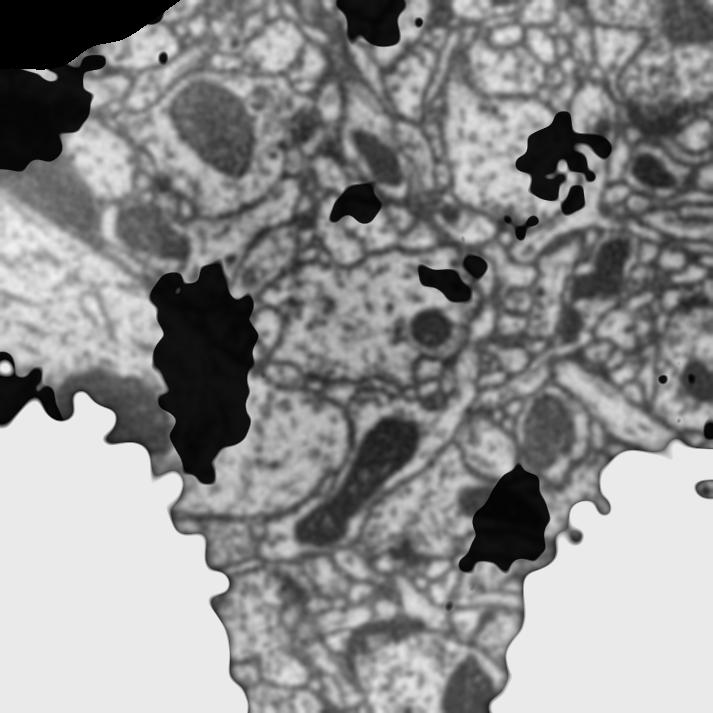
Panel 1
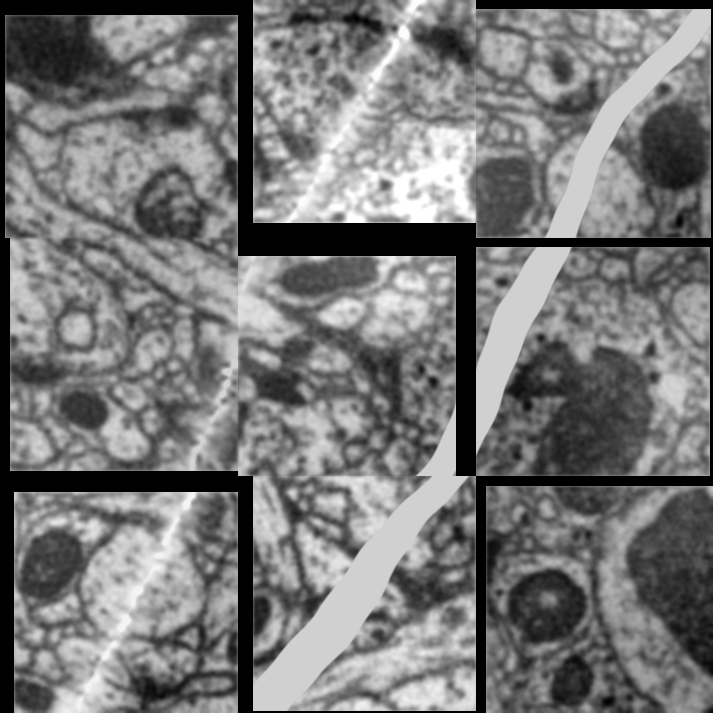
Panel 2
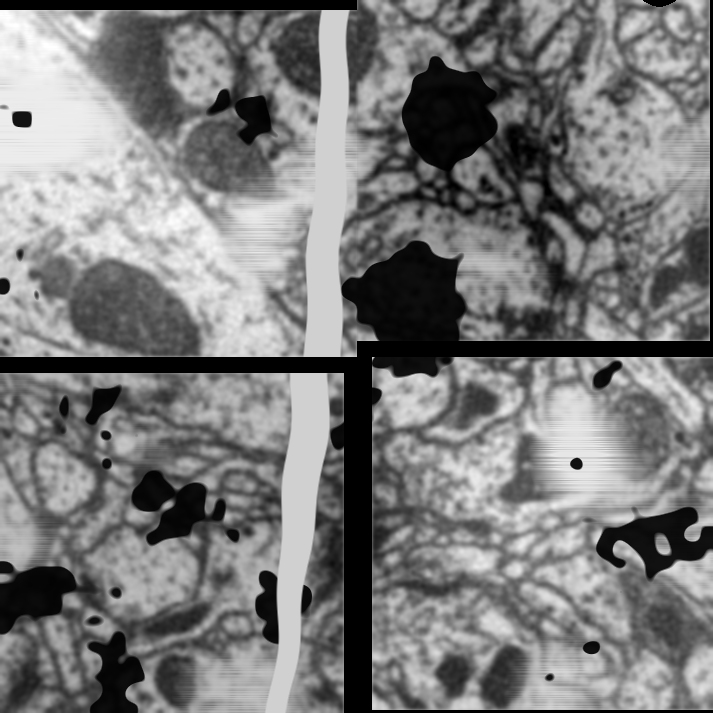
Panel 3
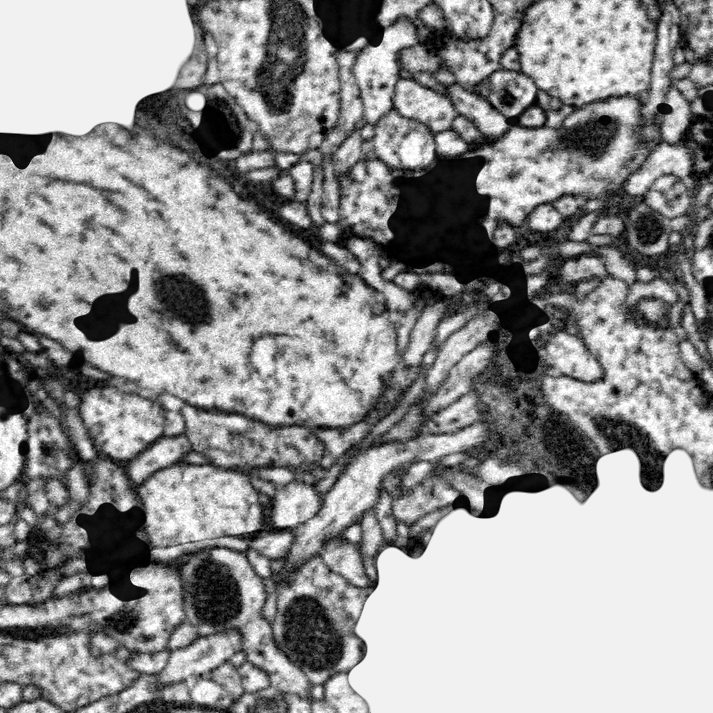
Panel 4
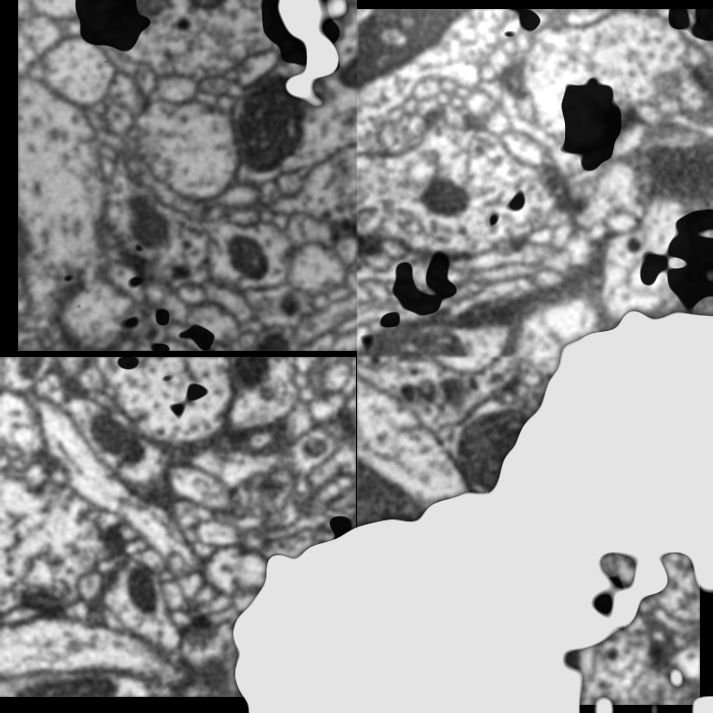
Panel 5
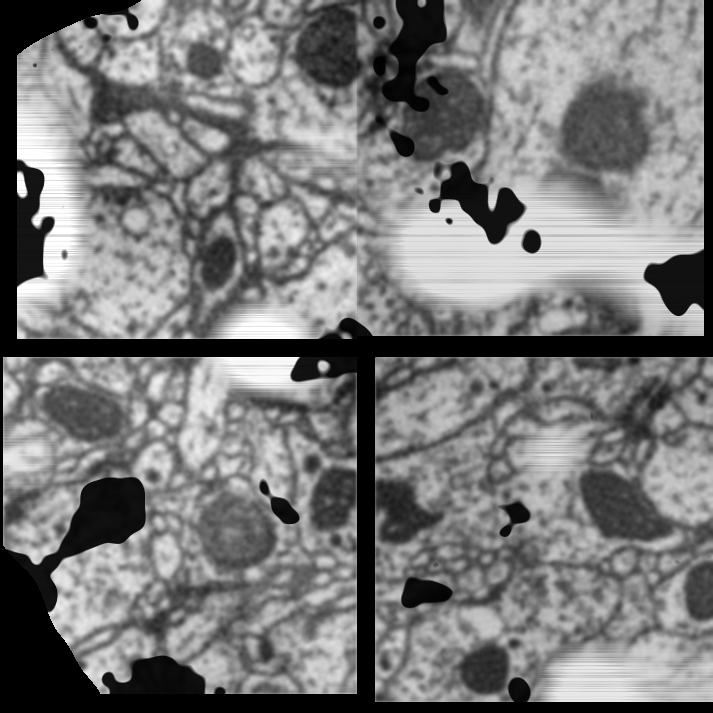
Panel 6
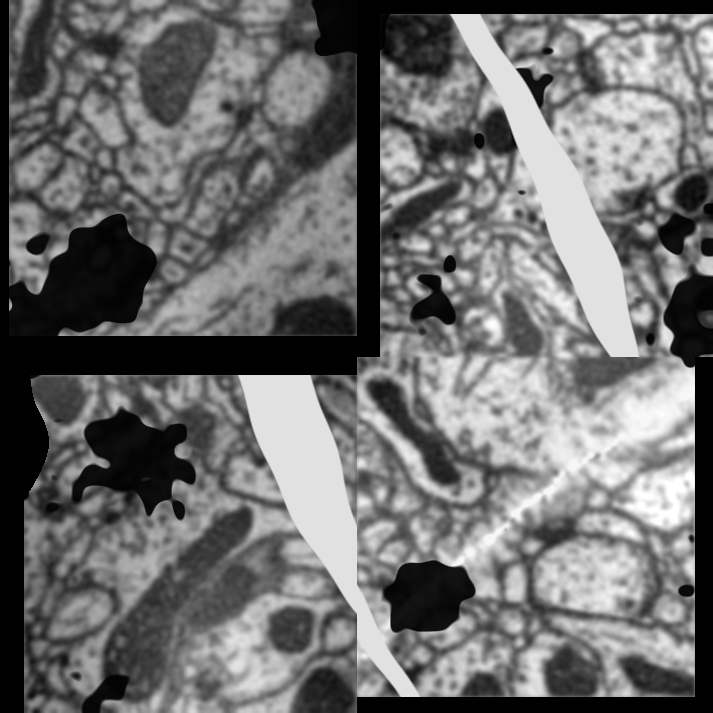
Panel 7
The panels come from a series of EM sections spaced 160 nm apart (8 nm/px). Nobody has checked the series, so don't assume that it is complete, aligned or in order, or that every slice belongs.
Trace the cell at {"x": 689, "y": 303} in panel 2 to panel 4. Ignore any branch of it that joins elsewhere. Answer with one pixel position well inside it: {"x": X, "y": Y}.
{"x": 121, "y": 426}

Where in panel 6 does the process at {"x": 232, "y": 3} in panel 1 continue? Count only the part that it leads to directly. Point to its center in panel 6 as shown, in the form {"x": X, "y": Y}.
{"x": 279, "y": 9}

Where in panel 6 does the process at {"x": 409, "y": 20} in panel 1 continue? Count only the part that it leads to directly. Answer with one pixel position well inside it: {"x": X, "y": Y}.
{"x": 178, "y": 160}

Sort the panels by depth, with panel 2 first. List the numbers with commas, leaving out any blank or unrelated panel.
2, 5, 6, 3, 1, 7, 4

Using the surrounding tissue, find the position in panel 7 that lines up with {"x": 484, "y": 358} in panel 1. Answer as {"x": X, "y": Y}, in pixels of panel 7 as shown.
{"x": 660, "y": 343}

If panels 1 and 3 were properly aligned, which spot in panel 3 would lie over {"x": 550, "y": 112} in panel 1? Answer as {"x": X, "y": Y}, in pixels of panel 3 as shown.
{"x": 681, "y": 104}

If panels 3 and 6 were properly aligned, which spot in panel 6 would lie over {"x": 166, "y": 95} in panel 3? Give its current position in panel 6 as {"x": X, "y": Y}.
{"x": 466, "y": 37}

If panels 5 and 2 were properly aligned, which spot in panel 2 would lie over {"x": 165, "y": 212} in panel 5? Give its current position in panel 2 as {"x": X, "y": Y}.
{"x": 654, "y": 152}

